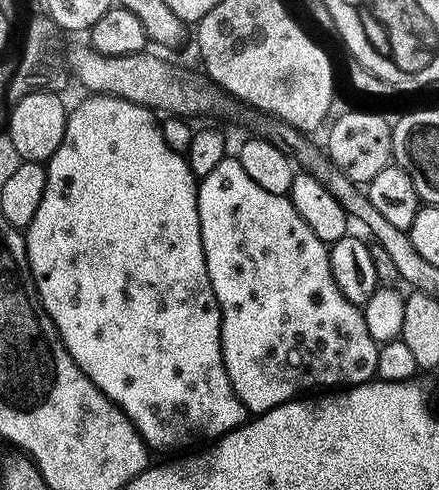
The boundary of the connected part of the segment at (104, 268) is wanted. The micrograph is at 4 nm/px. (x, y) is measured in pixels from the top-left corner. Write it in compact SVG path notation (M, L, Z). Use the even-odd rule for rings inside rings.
M85 95L82 98L74 109L72 106L68 110L63 143L59 143L55 155L47 162L47 187L43 187L39 211L35 211L35 219L31 219L28 229L23 233L25 254L29 260L29 270L33 272L33 282L37 285L37 296L41 299L41 306L49 312L49 317L55 323L71 359L75 359L83 375L87 375L87 379L91 379L91 383L99 387L102 395L111 399L125 412L127 419L131 419L137 434L145 440L150 450L181 449L184 445L197 447L200 446L197 445L200 441L212 443L224 433L245 424L247 410L235 395L231 379L227 375L227 367L223 363L221 308L211 287L207 259L203 251L197 206L198 178L189 170L184 156L167 147L167 139L163 139L163 131L154 110L118 97Z

